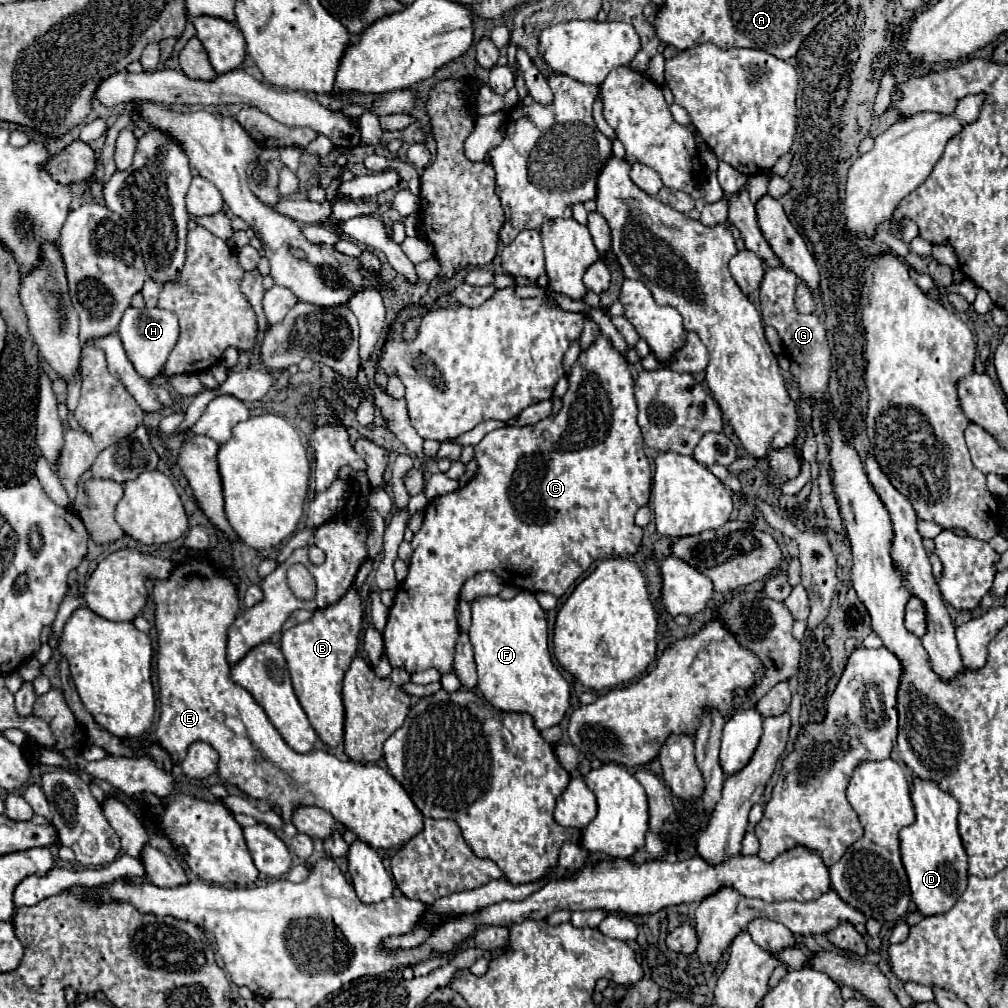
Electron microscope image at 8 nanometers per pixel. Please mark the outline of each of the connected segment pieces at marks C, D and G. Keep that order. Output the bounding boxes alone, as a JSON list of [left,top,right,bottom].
[[382,334,652,674],[900,778,968,916],[760,268,830,400]]

